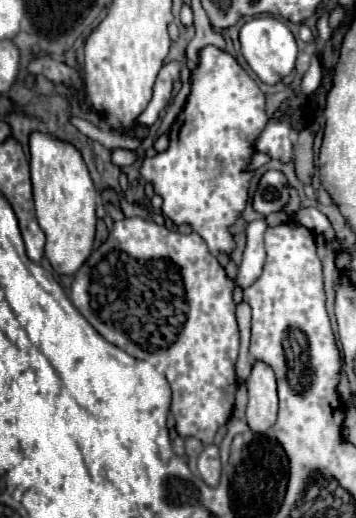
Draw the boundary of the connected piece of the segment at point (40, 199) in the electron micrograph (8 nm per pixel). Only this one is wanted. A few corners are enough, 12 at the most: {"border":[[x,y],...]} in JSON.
{"border":[[31,134],[44,255],[73,276],[89,258],[99,197],[77,148]]}

